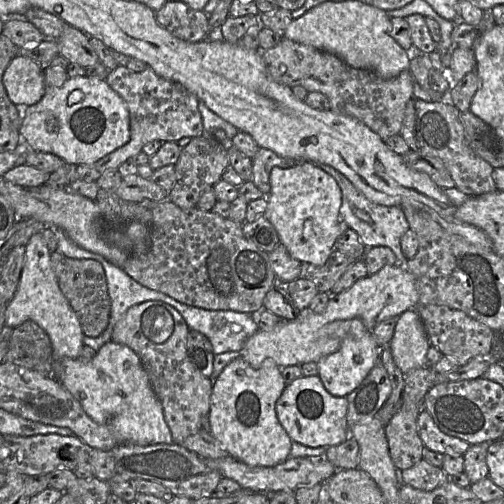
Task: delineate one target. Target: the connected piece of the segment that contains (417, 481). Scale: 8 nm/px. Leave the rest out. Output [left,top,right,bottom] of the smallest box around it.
[401,459,449,491]

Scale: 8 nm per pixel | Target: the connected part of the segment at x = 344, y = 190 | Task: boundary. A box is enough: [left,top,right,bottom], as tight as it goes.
[326,168,410,267]

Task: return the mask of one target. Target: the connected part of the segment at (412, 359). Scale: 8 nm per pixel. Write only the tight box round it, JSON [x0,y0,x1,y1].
[389,309,429,375]

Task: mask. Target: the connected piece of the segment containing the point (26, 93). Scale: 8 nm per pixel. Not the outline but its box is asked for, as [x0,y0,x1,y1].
[3,57,45,106]

